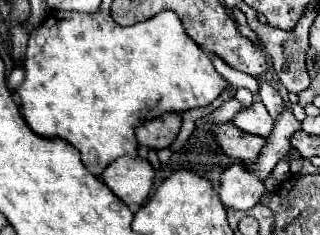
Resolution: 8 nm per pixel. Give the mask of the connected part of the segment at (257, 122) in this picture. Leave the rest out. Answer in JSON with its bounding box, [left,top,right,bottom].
[232,102,274,136]

